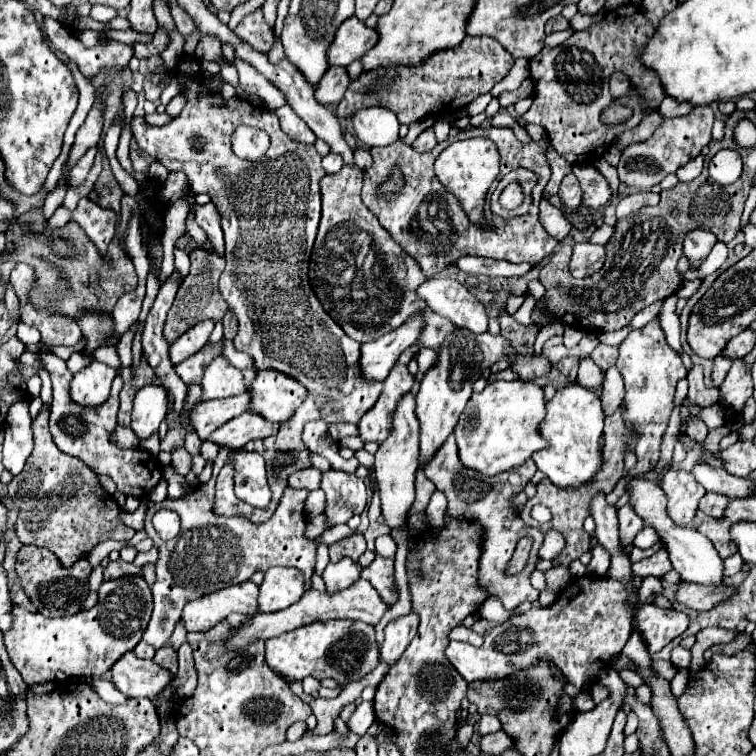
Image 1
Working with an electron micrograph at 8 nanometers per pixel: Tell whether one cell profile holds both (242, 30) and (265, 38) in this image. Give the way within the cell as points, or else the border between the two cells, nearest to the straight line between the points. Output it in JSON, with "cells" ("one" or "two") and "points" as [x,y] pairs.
{"cells":"one","points":[[261,30]]}

